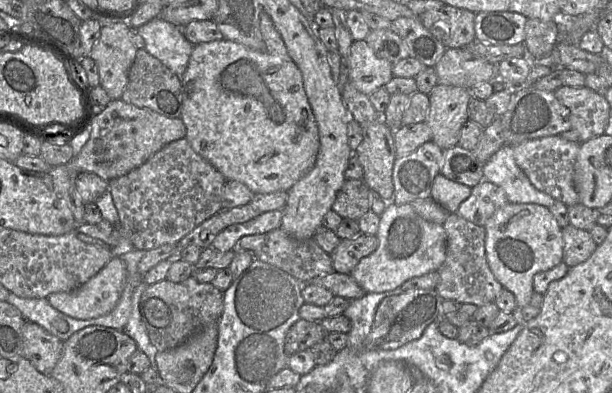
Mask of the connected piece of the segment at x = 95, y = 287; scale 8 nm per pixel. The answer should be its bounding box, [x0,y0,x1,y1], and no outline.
[47,256,127,319]

